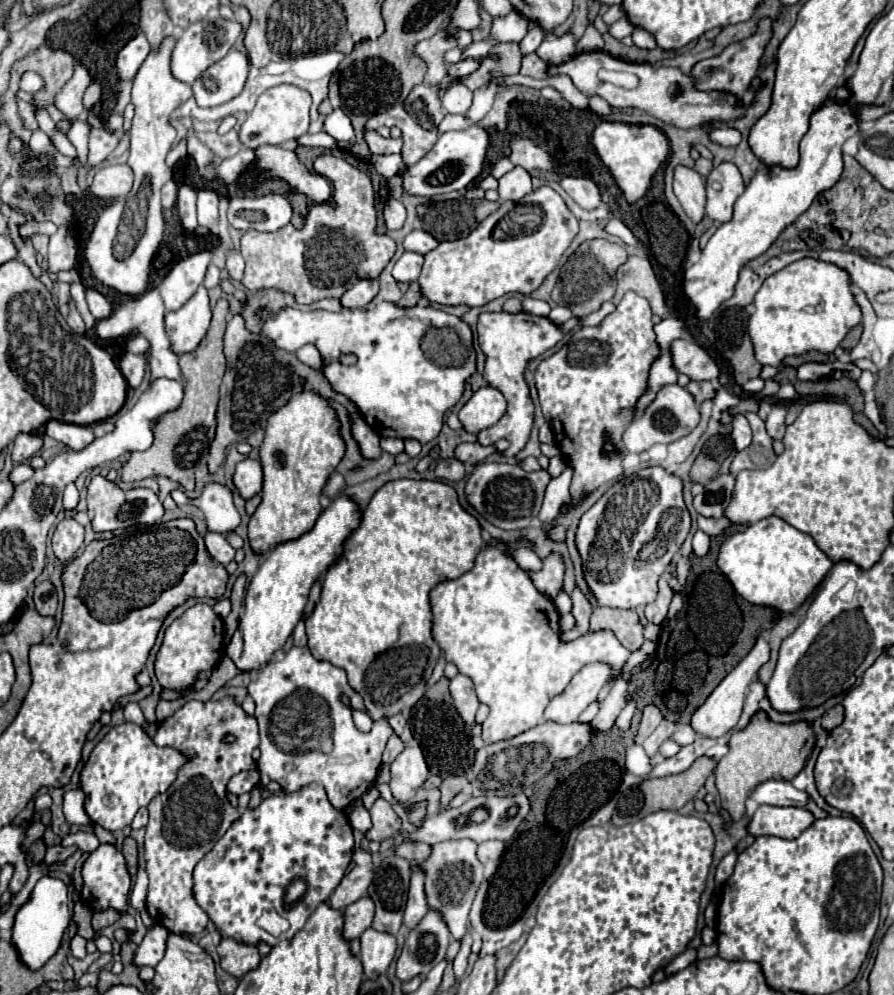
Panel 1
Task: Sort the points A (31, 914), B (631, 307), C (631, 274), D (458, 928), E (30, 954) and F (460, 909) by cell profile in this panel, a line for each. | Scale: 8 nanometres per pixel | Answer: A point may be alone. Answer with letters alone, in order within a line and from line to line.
A E
B
C
D F

